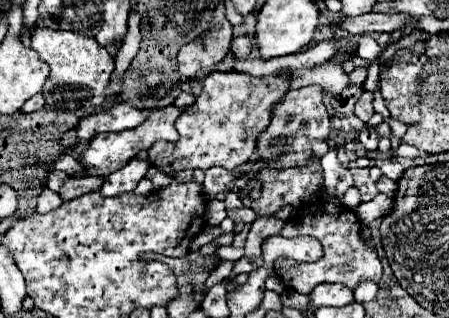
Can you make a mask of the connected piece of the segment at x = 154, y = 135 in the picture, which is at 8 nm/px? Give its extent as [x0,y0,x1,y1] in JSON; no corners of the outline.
[82,105,184,175]

